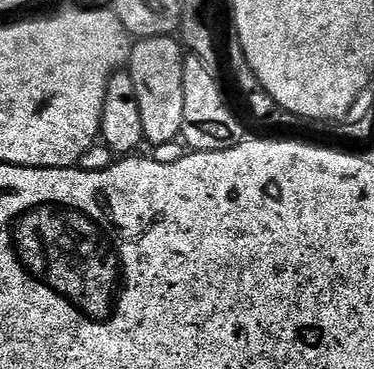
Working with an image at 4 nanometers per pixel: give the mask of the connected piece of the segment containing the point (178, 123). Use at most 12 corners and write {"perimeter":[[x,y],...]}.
{"perimeter":[[146,36],[127,61],[150,145],[178,139],[183,62],[173,36]]}

